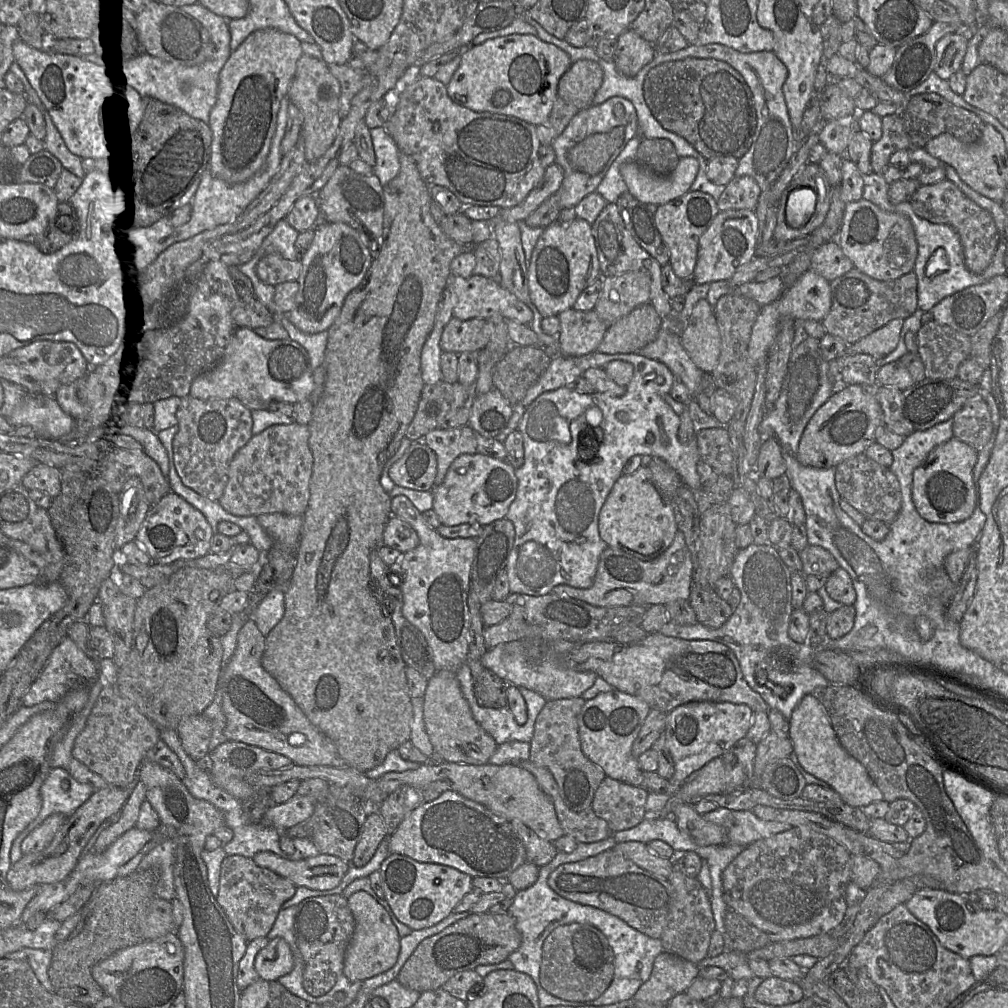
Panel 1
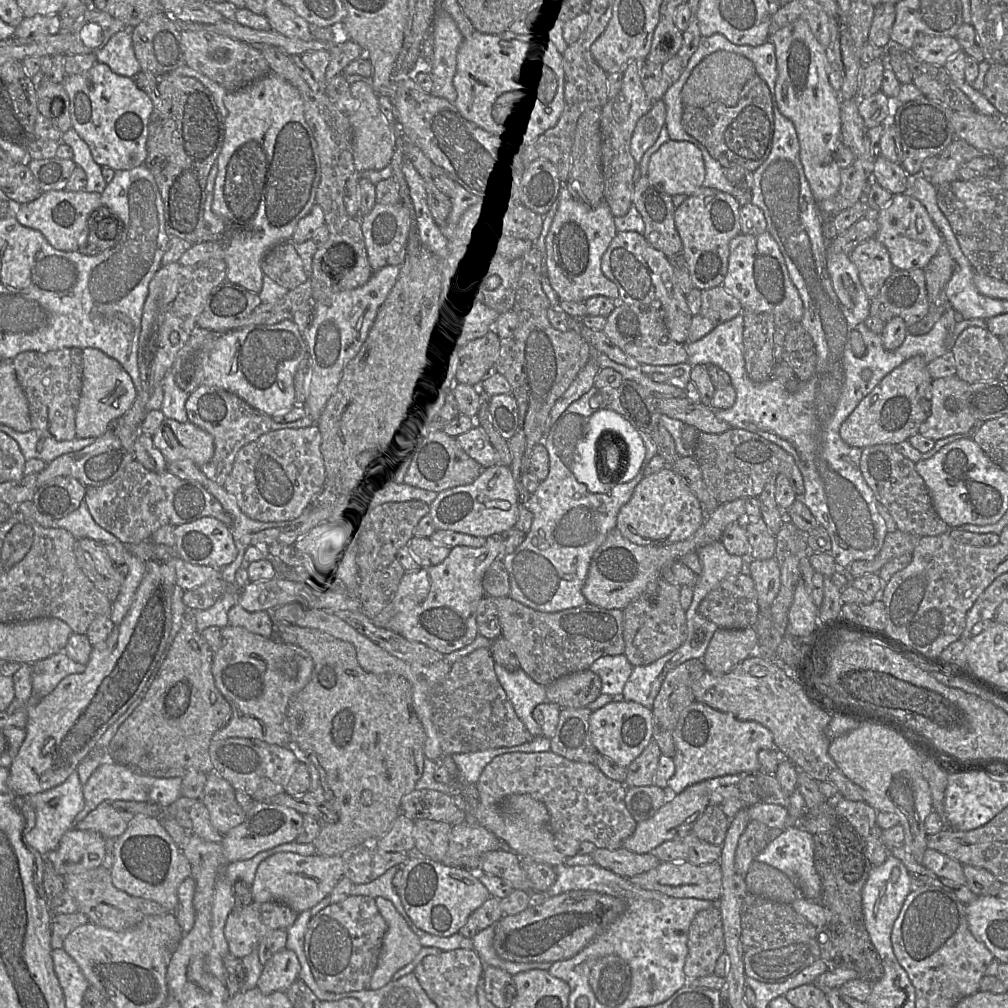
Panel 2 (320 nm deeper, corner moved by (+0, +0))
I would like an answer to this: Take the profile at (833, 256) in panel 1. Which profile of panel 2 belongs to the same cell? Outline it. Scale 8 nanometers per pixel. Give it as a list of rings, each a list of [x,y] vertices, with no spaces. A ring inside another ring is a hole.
[[[873,237],[860,243],[848,255],[857,267],[867,297],[875,298],[895,270],[887,248]]]

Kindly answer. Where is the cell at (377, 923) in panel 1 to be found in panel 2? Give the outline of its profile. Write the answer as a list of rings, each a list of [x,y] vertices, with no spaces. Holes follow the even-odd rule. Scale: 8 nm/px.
[[[382,897],[374,899],[387,923],[387,931],[369,984],[370,990],[380,989],[391,982],[393,975],[408,965],[423,947],[391,901]]]

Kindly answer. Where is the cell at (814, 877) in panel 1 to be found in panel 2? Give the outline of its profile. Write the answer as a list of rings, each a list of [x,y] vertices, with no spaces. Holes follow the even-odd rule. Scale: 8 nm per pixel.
[[[688,861],[660,862],[654,869],[630,877],[629,880],[643,889],[675,898],[696,898],[718,902],[721,896],[722,871],[719,862],[701,866],[693,865]]]

